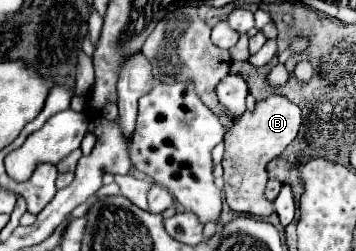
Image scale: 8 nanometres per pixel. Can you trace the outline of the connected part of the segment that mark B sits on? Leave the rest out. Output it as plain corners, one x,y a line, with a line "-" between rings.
272,95
256,103
256,111
254,113
246,111
238,121
222,121
222,125
228,129
224,137
226,151
222,157
224,195
232,211
246,213
258,219
264,219
274,213
272,203
264,197
264,189
268,183
266,165
296,139
300,123
302,123
300,107
282,95

